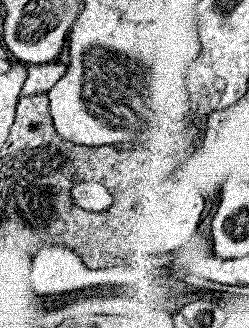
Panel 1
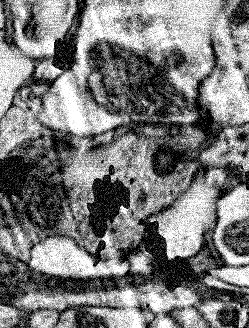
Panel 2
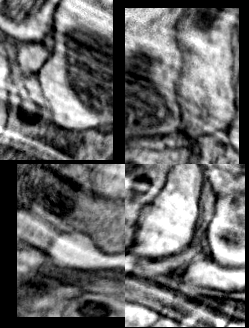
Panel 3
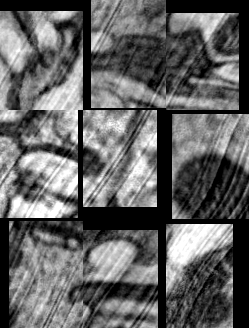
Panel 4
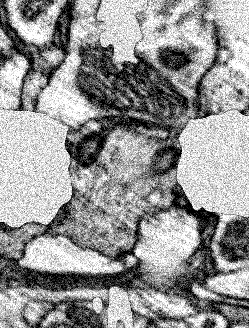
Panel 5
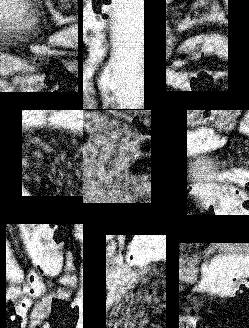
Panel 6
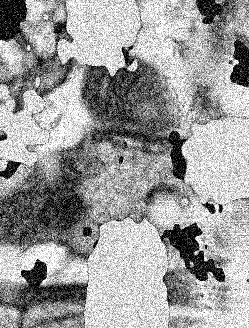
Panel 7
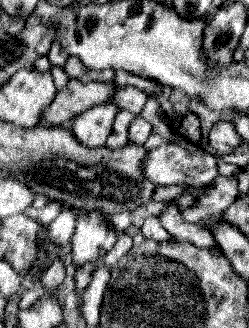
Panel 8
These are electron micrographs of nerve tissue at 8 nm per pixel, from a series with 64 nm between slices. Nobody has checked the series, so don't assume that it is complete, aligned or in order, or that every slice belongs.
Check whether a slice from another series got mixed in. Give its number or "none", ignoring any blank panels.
8

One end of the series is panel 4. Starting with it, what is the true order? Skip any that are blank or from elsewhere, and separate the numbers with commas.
4, 7, 6, 5, 2, 1, 3

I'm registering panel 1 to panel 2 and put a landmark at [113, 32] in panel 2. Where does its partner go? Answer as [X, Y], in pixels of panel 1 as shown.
[107, 35]

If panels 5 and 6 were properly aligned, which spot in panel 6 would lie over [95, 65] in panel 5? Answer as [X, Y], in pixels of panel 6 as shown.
[30, 151]

